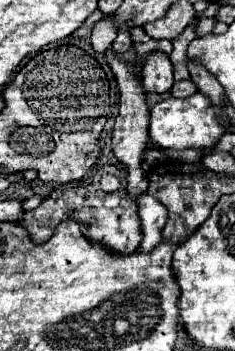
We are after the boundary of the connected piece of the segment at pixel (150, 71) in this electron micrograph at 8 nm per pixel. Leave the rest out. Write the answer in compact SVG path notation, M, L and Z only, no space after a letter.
M154 52L146 60L146 64L142 68L142 84L144 84L146 92L154 92L154 94L164 94L172 88L174 72L172 72L172 64L166 54Z

